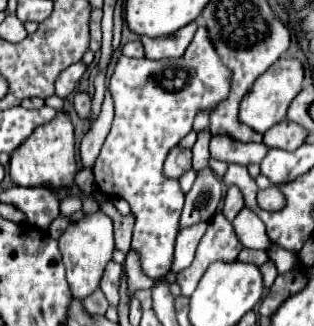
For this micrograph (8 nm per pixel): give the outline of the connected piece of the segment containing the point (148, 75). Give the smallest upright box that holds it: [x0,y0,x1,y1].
[93,25,229,279]

